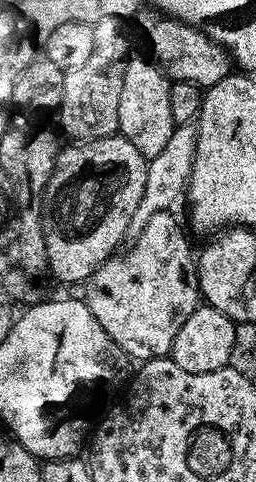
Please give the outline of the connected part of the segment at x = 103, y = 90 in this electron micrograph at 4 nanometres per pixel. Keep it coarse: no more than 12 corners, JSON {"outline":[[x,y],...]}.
{"outline":[[122,17],[93,25],[95,50],[64,72],[59,115],[70,141],[119,132]]}

